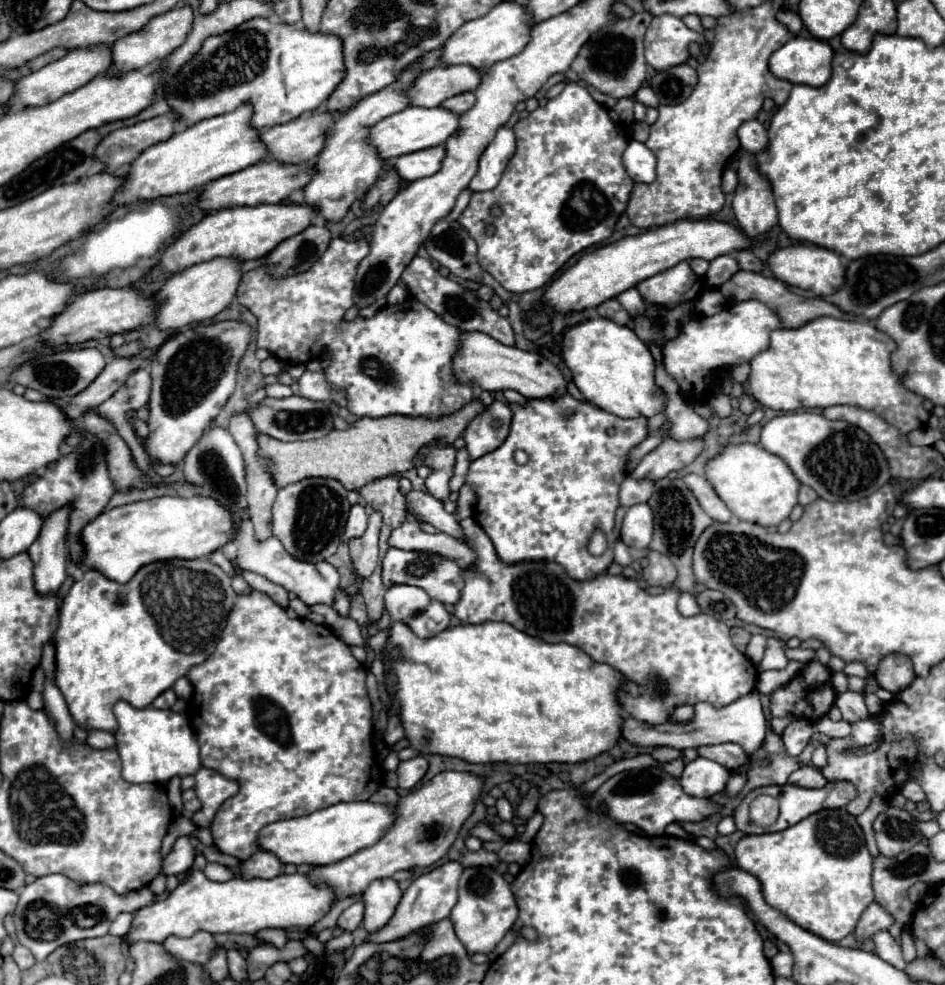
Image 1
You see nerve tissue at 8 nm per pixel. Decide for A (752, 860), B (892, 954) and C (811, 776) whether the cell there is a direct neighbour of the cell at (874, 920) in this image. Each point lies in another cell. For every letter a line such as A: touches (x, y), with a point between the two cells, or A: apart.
A: touches (861, 916)
B: touches (878, 931)
C: apart

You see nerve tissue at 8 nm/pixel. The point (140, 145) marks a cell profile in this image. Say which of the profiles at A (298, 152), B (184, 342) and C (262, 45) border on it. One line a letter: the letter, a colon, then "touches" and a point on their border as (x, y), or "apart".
A: apart
B: apart
C: touches (174, 118)

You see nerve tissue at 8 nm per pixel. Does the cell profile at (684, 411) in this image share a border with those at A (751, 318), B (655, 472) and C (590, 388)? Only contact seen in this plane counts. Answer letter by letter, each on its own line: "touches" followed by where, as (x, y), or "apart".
A: touches (667, 372)
B: touches (683, 440)
C: touches (654, 377)

